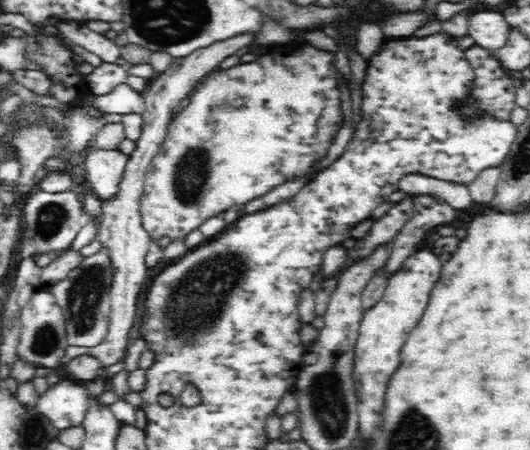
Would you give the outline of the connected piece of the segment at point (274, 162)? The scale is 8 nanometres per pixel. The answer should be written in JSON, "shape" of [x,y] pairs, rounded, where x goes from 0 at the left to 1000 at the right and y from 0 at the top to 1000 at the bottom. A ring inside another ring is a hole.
{"shape":[[[575,102],[564,107],[549,120],[526,120],[526,124],[500,124],[483,129],[481,136],[470,140],[455,140],[455,147],[432,151],[432,156],[411,153],[413,160],[398,160],[387,178],[372,187],[372,196],[357,213],[357,231],[351,238],[334,244],[325,269],[317,276],[313,304],[302,331],[287,347],[285,360],[279,364],[272,396],[272,431],[266,444],[266,478],[270,504],[283,520],[285,531],[298,531],[306,524],[321,524],[321,529],[347,531],[364,511],[372,511],[383,493],[413,480],[417,471],[428,471],[432,462],[440,462],[440,453],[470,453],[481,440],[492,440],[500,431],[508,431],[511,422],[519,422],[530,409],[542,404],[557,404],[568,396],[587,396],[591,387],[602,382],[602,360],[609,351],[617,351],[621,329],[632,320],[632,302],[640,293],[640,284],[651,271],[651,253],[647,253],[647,227],[643,227],[643,204],[640,204],[640,187],[636,173],[628,169],[632,147],[628,147],[628,120],[621,116],[606,116],[598,107]]]}

